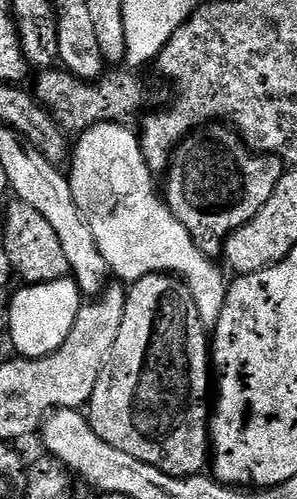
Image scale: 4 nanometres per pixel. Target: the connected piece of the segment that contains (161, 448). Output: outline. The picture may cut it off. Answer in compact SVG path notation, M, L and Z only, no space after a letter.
M155 272L152 276L134 281L127 294L125 318L121 318L121 331L117 334L117 342L113 346L105 370L101 370L101 378L97 378L93 397L93 409L95 408L93 423L96 434L105 438L105 442L109 442L109 446L115 446L117 450L125 450L125 454L133 454L133 458L141 458L141 462L145 462L149 466L157 466L170 476L200 475L209 464L209 396L207 400L207 388L209 392L209 332L201 322L197 302L187 285L180 277L161 272Z

